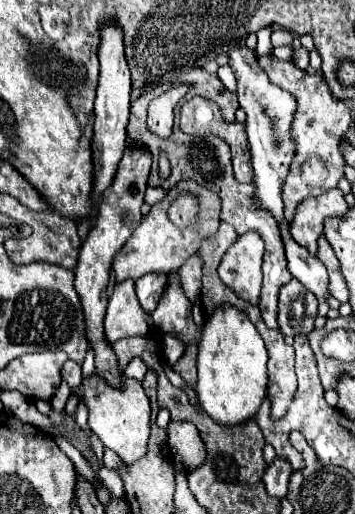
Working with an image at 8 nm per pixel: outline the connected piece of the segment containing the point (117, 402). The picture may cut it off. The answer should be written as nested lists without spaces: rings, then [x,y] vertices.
[[[99,377],[83,379],[81,397],[89,409],[89,427],[107,449],[113,449],[125,463],[135,463],[147,453],[147,441],[151,433],[149,397],[137,379],[127,379],[123,391],[95,391],[99,383]]]

